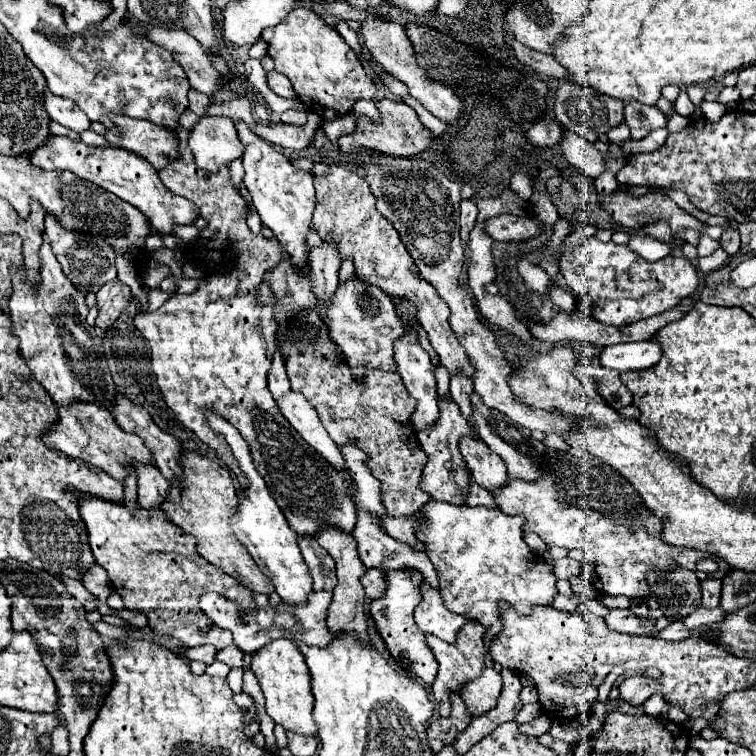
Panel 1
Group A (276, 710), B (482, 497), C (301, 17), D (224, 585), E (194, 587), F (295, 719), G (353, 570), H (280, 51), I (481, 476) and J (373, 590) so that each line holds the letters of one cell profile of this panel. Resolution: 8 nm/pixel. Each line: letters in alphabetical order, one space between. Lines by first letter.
A F
B
C H
D E
G
I
J

